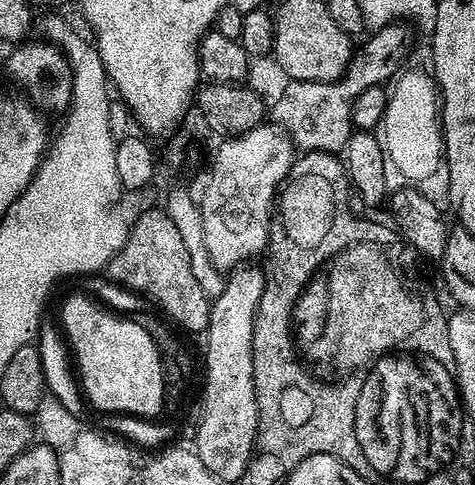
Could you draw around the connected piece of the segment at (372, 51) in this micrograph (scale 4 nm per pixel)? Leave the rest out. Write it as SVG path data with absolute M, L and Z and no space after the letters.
M404 22L389 23L385 27L378 27L364 40L365 44L358 46L353 52L353 58L349 60L349 68L335 83L323 81L289 81L284 85L285 92L277 99L277 104L272 104L271 115L274 115L276 126L280 127L293 141L294 148L302 152L327 151L332 153L344 152L350 135L355 128L353 125L353 102L363 89L379 87L388 84L402 70L401 62L409 51L409 31Z

